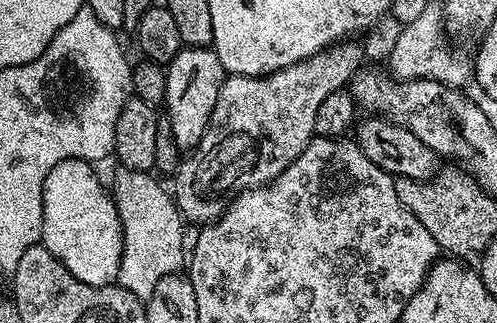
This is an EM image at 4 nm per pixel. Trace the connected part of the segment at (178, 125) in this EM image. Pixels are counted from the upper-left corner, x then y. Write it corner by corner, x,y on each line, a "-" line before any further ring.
185,47
166,66
167,100
165,116
173,129
173,137
181,151
193,151
201,143
207,130
213,107
217,107
217,95
225,80
225,70
214,48
192,49

